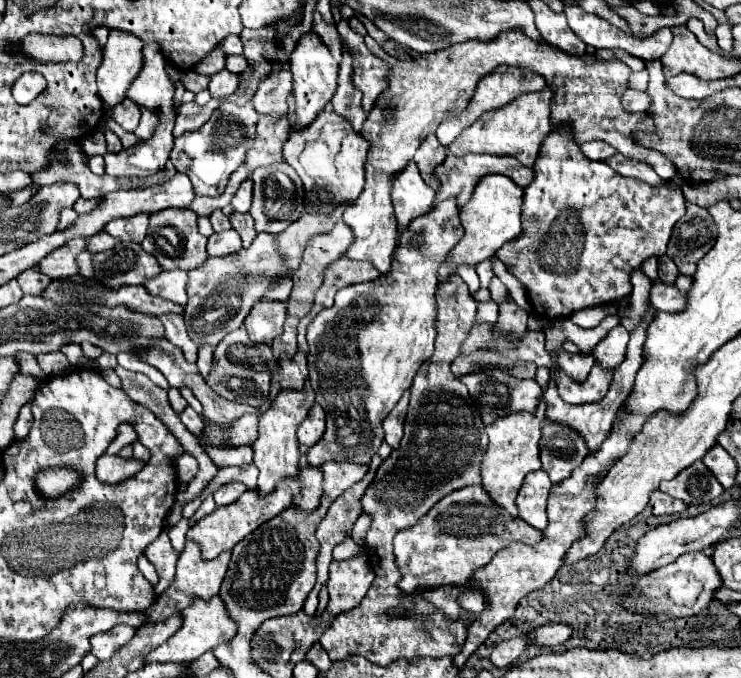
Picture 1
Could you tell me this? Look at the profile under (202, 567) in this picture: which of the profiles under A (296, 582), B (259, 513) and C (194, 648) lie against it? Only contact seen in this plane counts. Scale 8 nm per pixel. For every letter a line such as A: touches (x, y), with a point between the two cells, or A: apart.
A: touches (226, 568)
B: touches (200, 551)
C: touches (198, 598)

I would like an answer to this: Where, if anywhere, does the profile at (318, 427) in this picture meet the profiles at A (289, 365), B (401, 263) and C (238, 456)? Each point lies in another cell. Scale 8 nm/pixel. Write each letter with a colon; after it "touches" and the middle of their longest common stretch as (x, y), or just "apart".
A: apart
B: touches (325, 422)
C: apart

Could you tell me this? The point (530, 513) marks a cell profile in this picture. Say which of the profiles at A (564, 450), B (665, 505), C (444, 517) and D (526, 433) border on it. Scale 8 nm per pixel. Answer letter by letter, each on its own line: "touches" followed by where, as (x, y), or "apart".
A: touches (547, 474)
B: apart
C: touches (529, 523)
D: touches (520, 488)

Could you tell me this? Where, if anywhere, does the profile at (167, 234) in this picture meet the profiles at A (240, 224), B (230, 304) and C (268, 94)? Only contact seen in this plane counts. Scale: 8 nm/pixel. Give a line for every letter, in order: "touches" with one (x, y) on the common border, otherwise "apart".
A: apart
B: touches (199, 265)
C: apart

